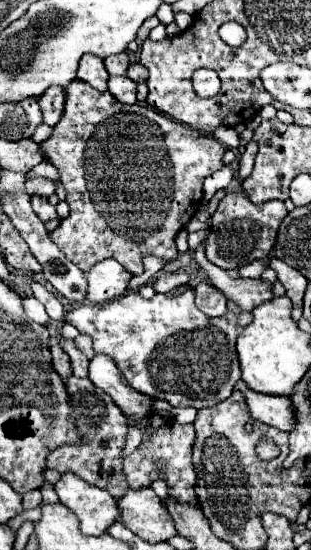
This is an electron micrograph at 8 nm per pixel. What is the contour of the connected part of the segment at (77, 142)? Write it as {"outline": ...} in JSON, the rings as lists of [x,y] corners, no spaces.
{"outline":[[[74,80],[66,86],[66,110],[62,114],[62,120],[54,126],[54,134],[52,138],[48,138],[46,142],[40,144],[42,146],[42,152],[46,156],[46,160],[50,160],[58,172],[60,172],[60,180],[66,188],[66,202],[70,206],[70,214],[68,218],[60,220],[60,226],[50,232],[50,238],[54,240],[54,244],[82,270],[90,270],[94,264],[106,260],[106,258],[114,258],[118,260],[130,274],[142,274],[144,272],[144,266],[142,266],[142,258],[146,254],[154,254],[154,256],[162,256],[166,260],[174,260],[178,256],[178,250],[176,250],[176,244],[174,244],[174,238],[176,234],[184,228],[184,224],[188,220],[194,218],[194,214],[200,210],[200,204],[202,204],[202,182],[206,176],[210,176],[212,172],[220,170],[222,168],[222,156],[226,152],[226,148],[210,134],[200,134],[198,130],[194,128],[186,128],[186,124],[182,122],[176,122],[176,120],[170,120],[168,116],[160,114],[160,112],[154,112],[152,108],[146,108],[146,106],[130,106],[130,104],[122,104],[118,100],[114,100],[114,96],[110,96],[110,92],[98,92],[94,88],[90,88],[90,84],[86,82],[80,82],[80,80]]]}

